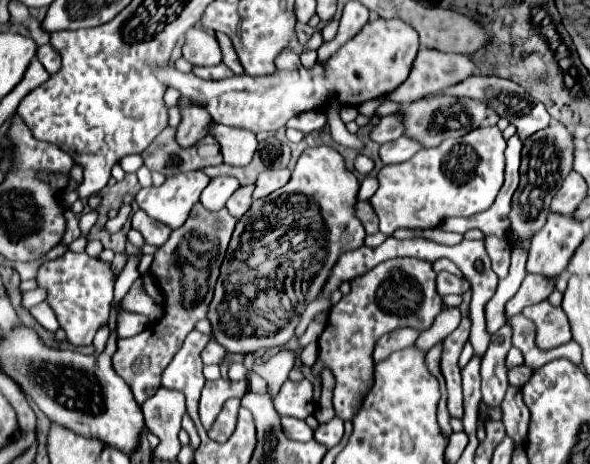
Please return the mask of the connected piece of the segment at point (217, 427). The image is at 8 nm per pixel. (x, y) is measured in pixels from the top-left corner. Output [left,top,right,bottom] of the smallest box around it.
[208,398,240,442]

